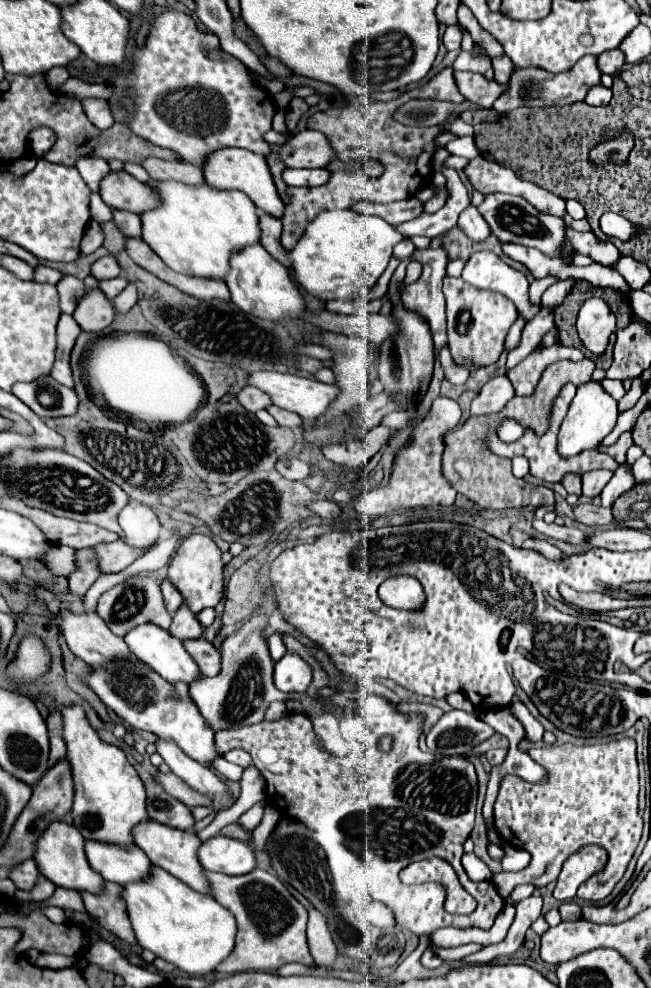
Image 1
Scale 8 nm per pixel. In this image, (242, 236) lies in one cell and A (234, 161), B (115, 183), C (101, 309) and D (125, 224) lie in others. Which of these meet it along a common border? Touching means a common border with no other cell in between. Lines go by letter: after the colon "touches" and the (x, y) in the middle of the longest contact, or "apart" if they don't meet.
A: touches (238, 190)
B: touches (159, 195)
C: apart
D: touches (141, 225)

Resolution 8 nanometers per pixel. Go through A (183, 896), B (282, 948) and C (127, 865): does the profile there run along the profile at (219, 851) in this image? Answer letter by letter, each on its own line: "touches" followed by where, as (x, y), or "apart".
A: apart
B: touches (233, 874)
C: apart

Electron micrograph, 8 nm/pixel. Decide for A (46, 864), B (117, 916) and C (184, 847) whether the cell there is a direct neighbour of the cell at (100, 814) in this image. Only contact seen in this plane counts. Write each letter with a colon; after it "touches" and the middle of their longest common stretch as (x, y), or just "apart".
A: touches (79, 832)
B: apart
C: touches (138, 825)

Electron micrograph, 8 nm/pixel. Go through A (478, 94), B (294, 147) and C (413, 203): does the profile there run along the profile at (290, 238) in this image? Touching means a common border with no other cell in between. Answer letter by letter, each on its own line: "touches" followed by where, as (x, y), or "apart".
A: touches (457, 86)
B: touches (327, 139)
C: touches (382, 202)

